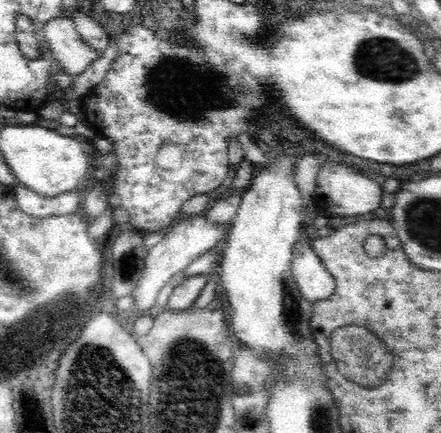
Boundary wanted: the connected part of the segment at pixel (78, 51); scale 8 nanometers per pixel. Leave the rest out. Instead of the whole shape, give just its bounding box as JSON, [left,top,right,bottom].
[43,16,101,75]

